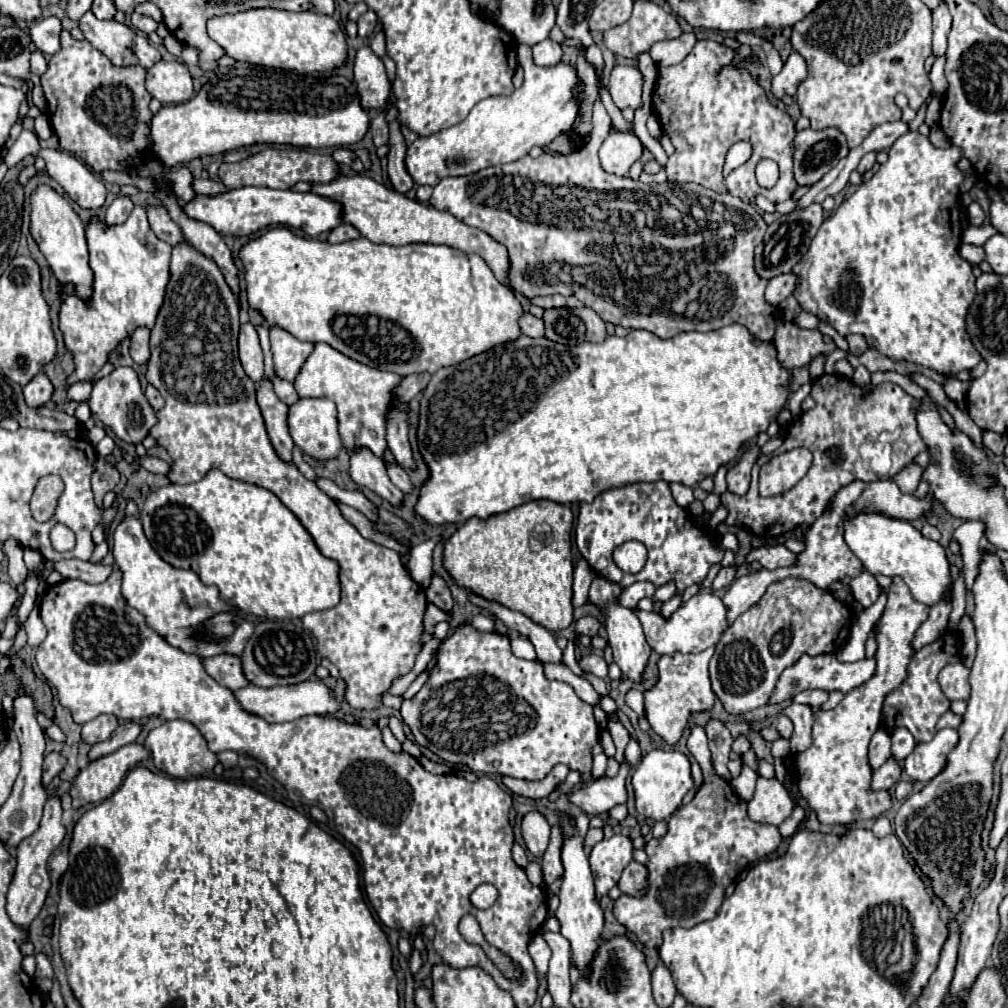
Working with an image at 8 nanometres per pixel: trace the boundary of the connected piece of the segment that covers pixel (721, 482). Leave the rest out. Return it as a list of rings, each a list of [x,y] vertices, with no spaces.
[[[722,464],[714,476],[714,494],[722,494],[726,490],[726,470],[728,466]]]

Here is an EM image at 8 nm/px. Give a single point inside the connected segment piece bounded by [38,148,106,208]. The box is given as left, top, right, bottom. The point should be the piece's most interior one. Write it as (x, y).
(84, 187)

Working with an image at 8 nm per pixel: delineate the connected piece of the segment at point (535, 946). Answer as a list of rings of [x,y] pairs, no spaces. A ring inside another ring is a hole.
[[[536,934],[536,936],[534,936],[534,940],[532,940],[532,942],[530,942],[530,946],[528,946],[528,952],[530,952],[532,960],[534,960],[538,982],[542,982],[542,980],[546,978],[546,974],[548,972],[550,948],[548,948],[548,944],[544,942],[544,938]]]

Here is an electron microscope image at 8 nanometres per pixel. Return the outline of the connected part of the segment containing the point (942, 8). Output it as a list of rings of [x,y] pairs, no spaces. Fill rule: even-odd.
[[[940,2],[938,8],[932,12],[934,18],[934,54],[942,56],[946,52],[946,42],[948,42],[948,30],[952,24],[952,16],[948,12],[946,2]]]

